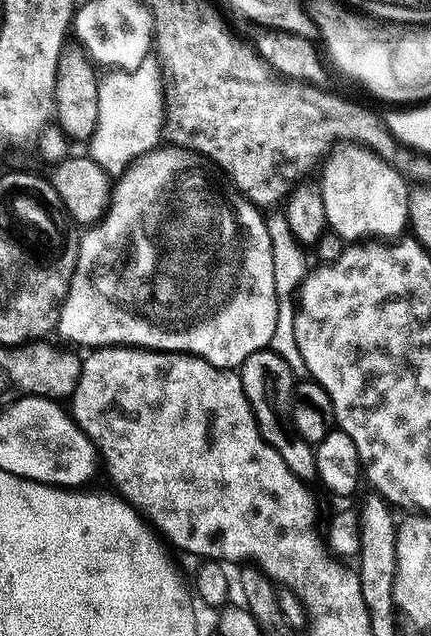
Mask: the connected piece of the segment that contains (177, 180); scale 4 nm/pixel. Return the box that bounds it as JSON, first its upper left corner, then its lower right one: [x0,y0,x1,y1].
[56,143,278,370]

